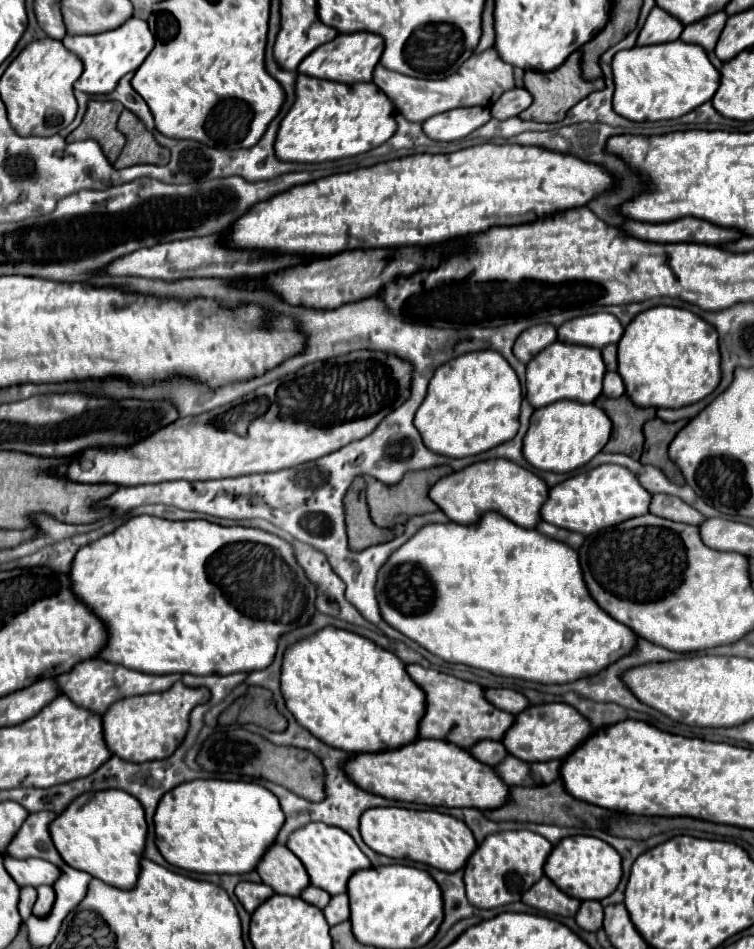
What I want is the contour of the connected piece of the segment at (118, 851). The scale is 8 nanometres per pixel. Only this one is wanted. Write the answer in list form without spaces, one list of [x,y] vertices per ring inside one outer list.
[[[120,790],[86,792],[74,800],[70,808],[66,808],[66,812],[62,812],[50,826],[54,846],[68,866],[84,870],[94,878],[122,890],[136,886],[148,826],[144,820],[144,808],[134,796]]]

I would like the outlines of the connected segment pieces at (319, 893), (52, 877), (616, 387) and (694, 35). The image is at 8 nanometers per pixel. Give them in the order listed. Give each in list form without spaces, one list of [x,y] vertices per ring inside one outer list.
[[[308,886],[308,888],[302,892],[300,898],[306,900],[308,904],[314,904],[314,906],[320,908],[320,910],[324,910],[326,904],[330,902],[330,894],[324,892],[324,890],[320,890],[320,888],[314,888],[314,886]]]
[[[4,854],[4,868],[14,878],[14,882],[22,888],[24,886],[38,888],[42,884],[52,886],[60,878],[60,870],[54,864],[46,860],[38,860],[38,858],[18,860],[18,858]]]
[[[606,372],[602,394],[608,398],[620,398],[624,392],[626,392],[626,386],[622,382],[622,376],[618,372]]]
[[[724,12],[706,16],[700,22],[694,22],[690,26],[686,26],[684,32],[682,32],[682,36],[680,36],[680,40],[682,42],[690,42],[690,44],[698,44],[706,52],[712,52],[716,48],[720,32],[722,32],[722,28],[726,24],[726,18],[728,16]]]

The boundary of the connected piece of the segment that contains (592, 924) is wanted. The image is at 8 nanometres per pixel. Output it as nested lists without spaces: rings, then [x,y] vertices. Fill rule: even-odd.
[[[586,900],[576,912],[576,924],[584,930],[596,932],[602,926],[602,906],[598,900]]]

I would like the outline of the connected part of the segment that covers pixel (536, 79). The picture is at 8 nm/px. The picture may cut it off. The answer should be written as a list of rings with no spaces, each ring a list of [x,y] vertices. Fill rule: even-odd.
[[[574,52],[568,56],[568,60],[558,66],[552,72],[536,72],[536,70],[526,70],[524,74],[524,88],[532,94],[532,104],[520,114],[522,120],[534,120],[534,122],[562,122],[566,112],[578,104],[582,98],[586,98],[594,90],[604,88],[604,80],[582,80],[580,76],[580,52]]]

